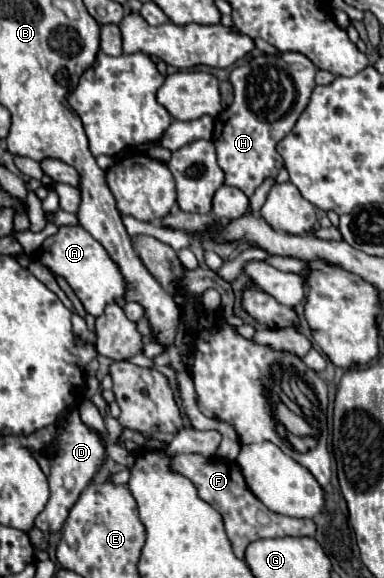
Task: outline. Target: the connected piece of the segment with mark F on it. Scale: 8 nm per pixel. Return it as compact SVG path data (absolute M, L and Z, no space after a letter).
M176 455L172 459L172 469L188 477L196 489L198 495L210 503L222 517L224 517L224 527L228 533L228 539L232 543L234 555L244 559L244 549L250 541L264 539L264 537L314 537L316 527L312 519L292 519L278 515L270 511L264 503L260 503L254 493L246 487L246 481L240 473L240 467L232 461L220 461L220 459L208 459L204 455Z

